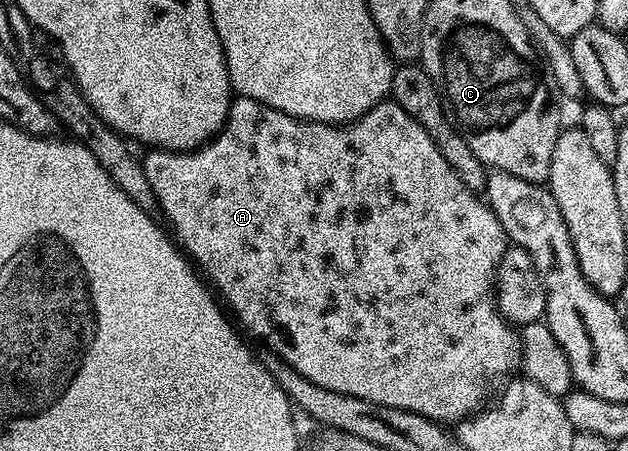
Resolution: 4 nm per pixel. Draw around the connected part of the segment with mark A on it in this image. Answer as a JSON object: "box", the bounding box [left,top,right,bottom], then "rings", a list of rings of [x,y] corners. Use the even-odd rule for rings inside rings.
{"box":[142,96,521,426],"rings":[[[236,96],[228,111],[224,127],[208,143],[193,148],[191,152],[167,152],[165,148],[158,148],[145,151],[145,153],[145,156],[142,156],[145,176],[149,179],[150,190],[153,192],[155,203],[158,205],[159,210],[161,208],[164,211],[164,216],[168,219],[169,225],[167,224],[167,227],[170,229],[175,243],[183,249],[189,261],[211,281],[214,288],[214,283],[216,283],[217,289],[215,288],[215,291],[219,293],[222,300],[222,295],[224,295],[225,301],[223,300],[223,303],[226,305],[227,311],[234,317],[235,323],[249,337],[251,337],[250,335],[257,336],[265,344],[266,347],[264,348],[269,353],[280,357],[283,362],[293,367],[303,378],[314,382],[315,385],[325,387],[326,390],[338,391],[341,394],[353,395],[354,398],[366,398],[366,402],[374,402],[378,406],[394,406],[398,410],[410,410],[414,414],[422,414],[426,418],[435,420],[445,426],[452,426],[461,420],[468,419],[485,403],[483,400],[484,395],[488,392],[488,380],[494,379],[495,376],[505,375],[504,377],[507,377],[512,374],[507,374],[507,372],[514,370],[516,372],[521,367],[521,333],[504,319],[496,306],[496,289],[494,287],[496,268],[510,247],[510,241],[504,232],[502,222],[498,222],[498,218],[492,213],[487,203],[477,193],[471,192],[462,182],[462,178],[458,178],[458,174],[454,174],[454,170],[450,170],[450,162],[446,162],[446,158],[442,158],[442,154],[438,154],[438,146],[434,146],[430,134],[426,134],[426,130],[422,130],[422,126],[418,126],[418,122],[414,122],[414,118],[410,118],[410,114],[406,114],[406,110],[402,110],[402,106],[398,106],[395,100],[385,98],[372,107],[366,115],[359,116],[357,120],[351,122],[313,124],[311,120],[297,120],[296,117],[286,114],[282,110],[274,110],[254,98]]]}

